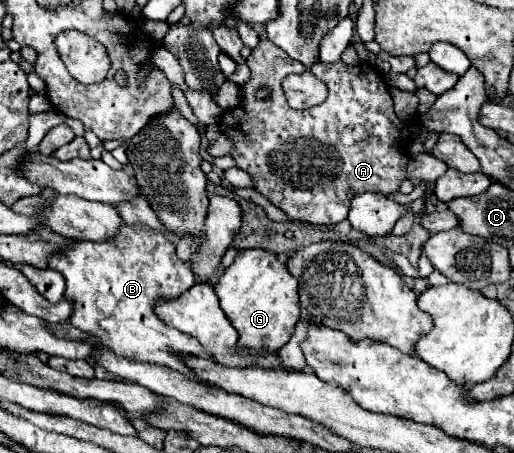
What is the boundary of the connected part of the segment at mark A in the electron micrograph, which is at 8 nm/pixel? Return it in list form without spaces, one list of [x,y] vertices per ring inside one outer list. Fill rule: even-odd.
[[[262,40],[252,50],[246,64],[250,68],[250,80],[240,86],[242,100],[234,110],[226,110],[222,114],[218,128],[232,142],[230,156],[236,160],[236,168],[250,174],[254,188],[264,194],[276,208],[280,208],[290,220],[310,222],[318,226],[334,226],[346,220],[354,194],[378,192],[388,196],[398,192],[400,182],[406,178],[408,166],[408,156],[402,152],[406,122],[394,114],[394,108],[390,110],[390,88],[376,66],[368,62],[348,66],[342,60],[332,64],[314,62],[312,74],[326,82],[328,98],[320,106],[308,110],[292,110],[286,104],[286,96],[280,84],[284,76],[288,76],[290,72],[304,72],[306,66],[288,58],[270,40]],[[262,86],[270,88],[272,96],[268,100],[254,98],[256,90]]]

